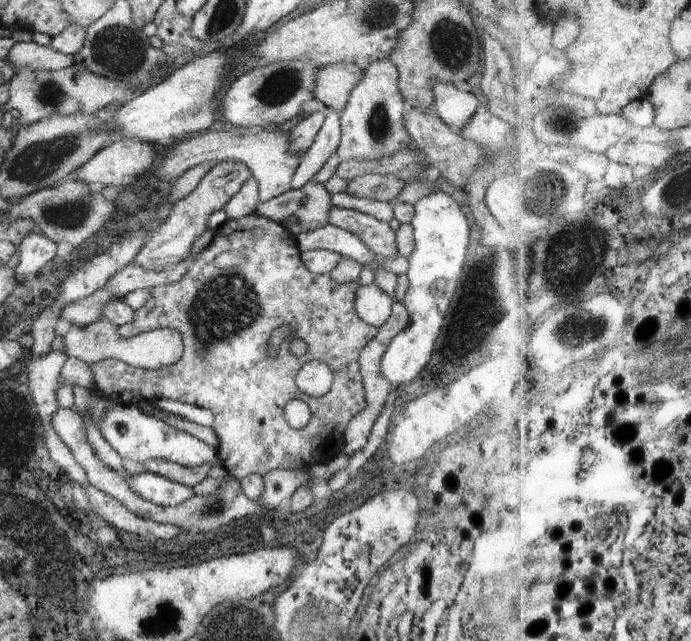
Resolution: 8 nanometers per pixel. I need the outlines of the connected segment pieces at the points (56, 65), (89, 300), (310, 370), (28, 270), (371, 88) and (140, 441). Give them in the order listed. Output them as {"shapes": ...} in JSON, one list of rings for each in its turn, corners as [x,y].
{"shapes":[[[[15,42],[8,54],[8,60],[12,62],[16,73],[22,68],[34,71],[64,70],[75,64],[72,55],[62,54],[33,42]]],[[[102,286],[94,294],[65,305],[60,311],[59,318],[70,322],[70,324],[76,324],[76,326],[88,326],[102,318],[102,306],[106,306],[106,302],[110,302],[110,300],[114,300],[112,292],[108,292]]],[[[314,360],[304,364],[296,373],[295,384],[306,396],[320,398],[330,392],[332,371],[327,364]]],[[[42,232],[30,234],[18,246],[20,264],[16,266],[19,279],[32,279],[37,276],[46,264],[57,257],[57,246]]],[[[388,58],[372,62],[363,72],[360,84],[354,88],[342,111],[341,139],[336,149],[340,162],[380,160],[392,156],[394,152],[400,152],[402,148],[415,147],[404,128],[404,115],[408,107],[399,91],[398,69]]],[[[116,403],[116,406],[112,406],[100,424],[100,432],[104,440],[116,450],[121,458],[132,460],[136,464],[156,458],[194,468],[218,459],[217,450],[214,450],[212,446],[204,444],[202,440],[198,440],[186,432],[176,430],[173,426],[168,426],[162,420],[144,416],[135,405]]]]}

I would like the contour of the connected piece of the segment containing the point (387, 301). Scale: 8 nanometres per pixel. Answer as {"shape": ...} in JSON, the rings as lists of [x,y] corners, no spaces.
{"shape":[[[375,282],[366,286],[359,285],[355,295],[354,308],[356,308],[356,314],[366,324],[379,329],[390,318],[394,300],[386,292],[382,292]]]}

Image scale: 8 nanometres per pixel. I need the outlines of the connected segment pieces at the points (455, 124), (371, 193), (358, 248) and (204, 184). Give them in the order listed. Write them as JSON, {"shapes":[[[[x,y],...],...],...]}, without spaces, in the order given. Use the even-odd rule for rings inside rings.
{"shapes":[[[[438,83],[434,86],[434,113],[451,130],[458,132],[470,124],[478,110],[478,88],[476,96],[462,92],[453,84]]],[[[364,174],[348,180],[346,194],[377,201],[394,201],[403,191],[405,181],[393,174]]],[[[331,224],[320,226],[312,232],[297,234],[295,239],[300,251],[316,249],[334,251],[352,258],[362,266],[381,260],[356,234]]],[[[238,160],[216,162],[188,196],[174,203],[166,222],[158,224],[158,227],[150,232],[146,244],[140,248],[132,262],[136,262],[148,272],[157,273],[170,270],[176,264],[180,264],[190,254],[194,241],[208,230],[206,224],[210,214],[214,210],[224,209],[226,203],[244,186],[246,178],[252,174],[248,166]]]]}

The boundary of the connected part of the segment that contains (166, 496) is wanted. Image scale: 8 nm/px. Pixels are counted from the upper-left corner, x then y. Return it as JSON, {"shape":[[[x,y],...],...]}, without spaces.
{"shape":[[[148,471],[130,476],[125,483],[134,494],[158,506],[178,506],[195,495],[192,488]]]}

